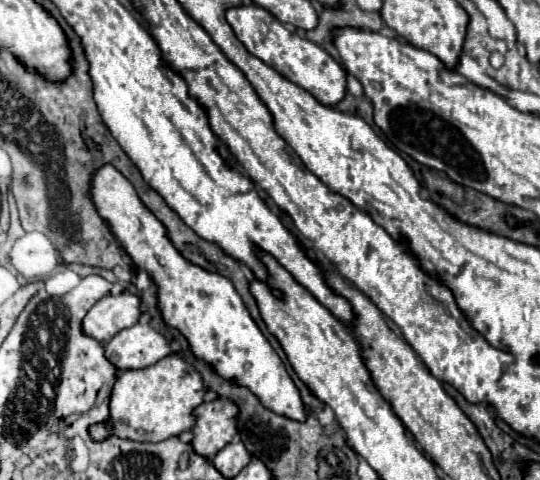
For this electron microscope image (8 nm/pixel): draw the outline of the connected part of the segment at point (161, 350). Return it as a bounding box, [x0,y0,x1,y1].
[106,324,170,370]

